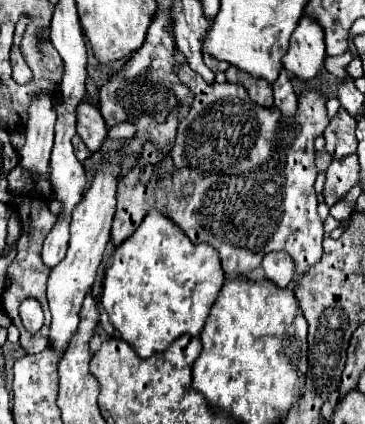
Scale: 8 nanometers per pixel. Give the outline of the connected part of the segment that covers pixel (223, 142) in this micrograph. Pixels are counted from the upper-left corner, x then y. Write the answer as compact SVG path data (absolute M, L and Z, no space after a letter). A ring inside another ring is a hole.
M176 52L174 74L184 86L190 88L194 96L188 116L178 118L178 134L174 138L172 150L168 152L168 156L174 162L174 170L160 170L148 182L140 182L142 172L148 166L158 170L162 158L166 156L154 142L144 144L142 154L132 166L132 170L118 182L118 208L112 224L114 246L122 244L128 236L132 236L136 226L140 226L140 222L144 220L144 216L152 208L158 208L160 200L160 212L166 218L174 220L174 224L180 226L192 242L208 242L218 250L222 268L230 278L250 274L260 266L262 258L274 250L284 250L294 258L296 278L300 278L312 264L316 264L322 258L324 222L316 212L318 198L314 182L318 176L318 168L314 138L322 135L330 122L326 114L328 98L312 86L310 90L298 96L298 112L294 116L284 116L278 108L264 108L254 104L240 84L206 84L202 76L188 66L182 52Z

